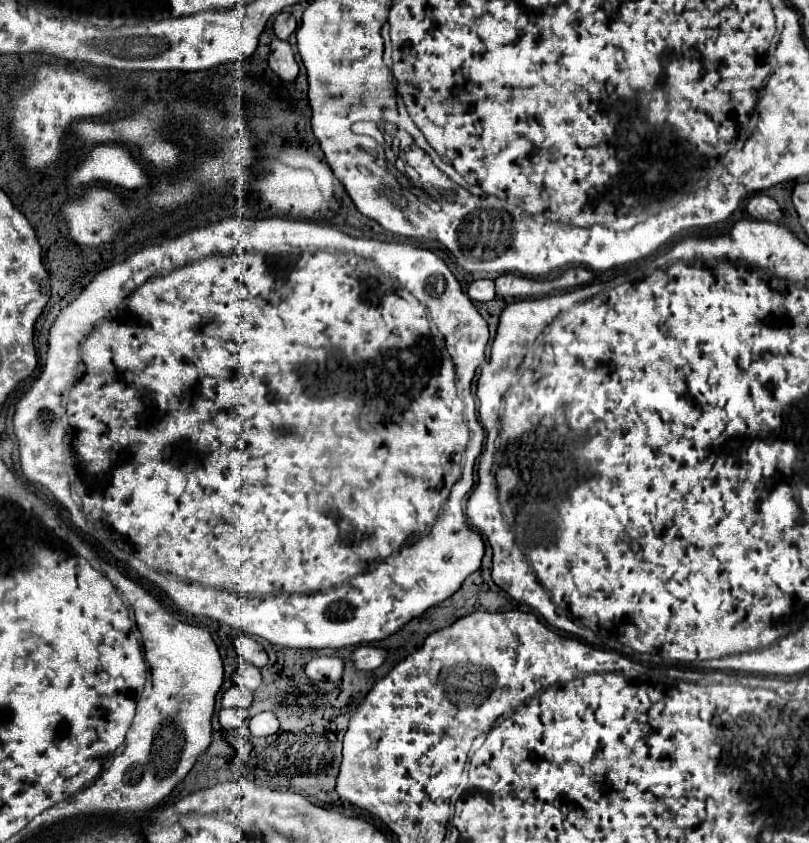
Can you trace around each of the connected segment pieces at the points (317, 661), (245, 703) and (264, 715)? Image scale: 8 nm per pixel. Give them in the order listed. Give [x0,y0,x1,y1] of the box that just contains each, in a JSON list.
[[306,656,344,682],[222,686,252,708],[250,712,278,736]]

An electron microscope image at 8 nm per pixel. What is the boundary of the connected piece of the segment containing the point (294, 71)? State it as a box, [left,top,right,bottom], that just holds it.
[268,38,298,80]

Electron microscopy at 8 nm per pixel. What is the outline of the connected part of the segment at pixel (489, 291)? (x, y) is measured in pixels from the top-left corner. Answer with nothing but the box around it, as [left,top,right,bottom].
[468,280,494,302]

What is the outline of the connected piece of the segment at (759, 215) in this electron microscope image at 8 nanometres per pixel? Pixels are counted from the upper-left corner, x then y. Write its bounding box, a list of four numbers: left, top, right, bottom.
[746,194,782,222]

